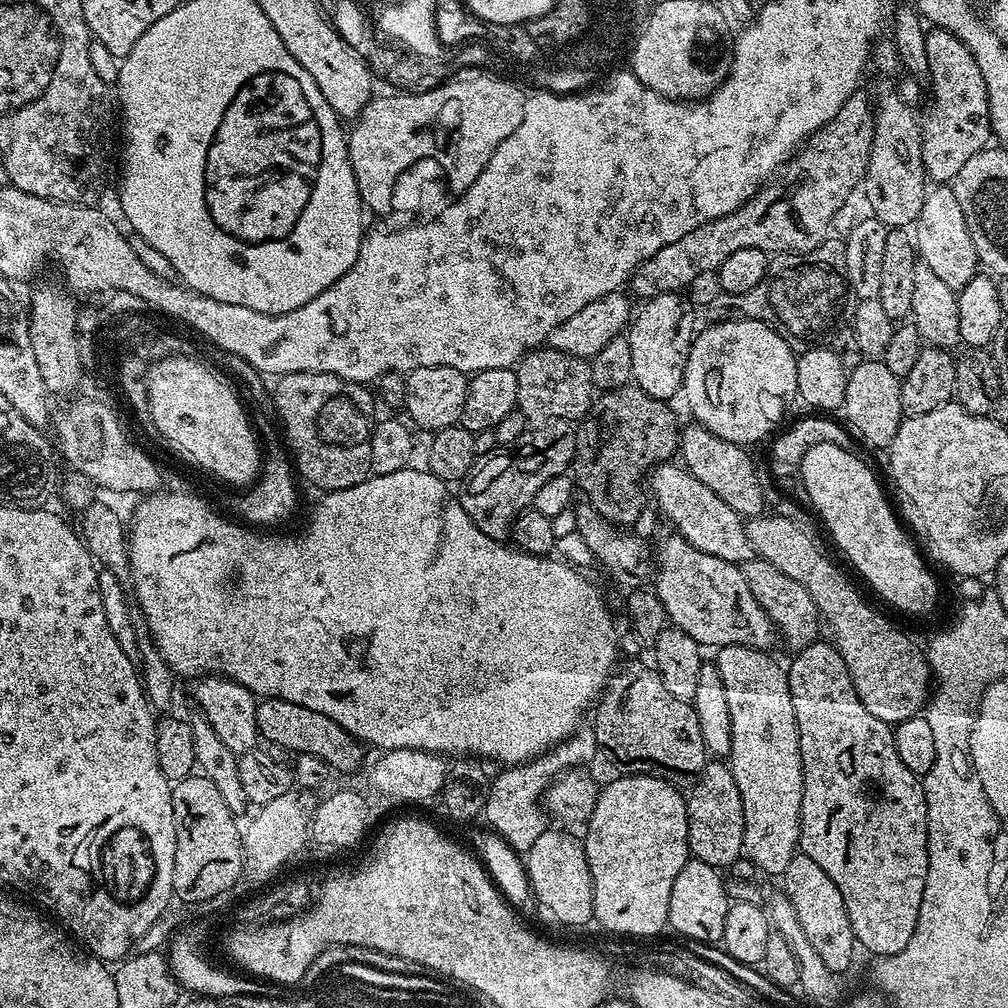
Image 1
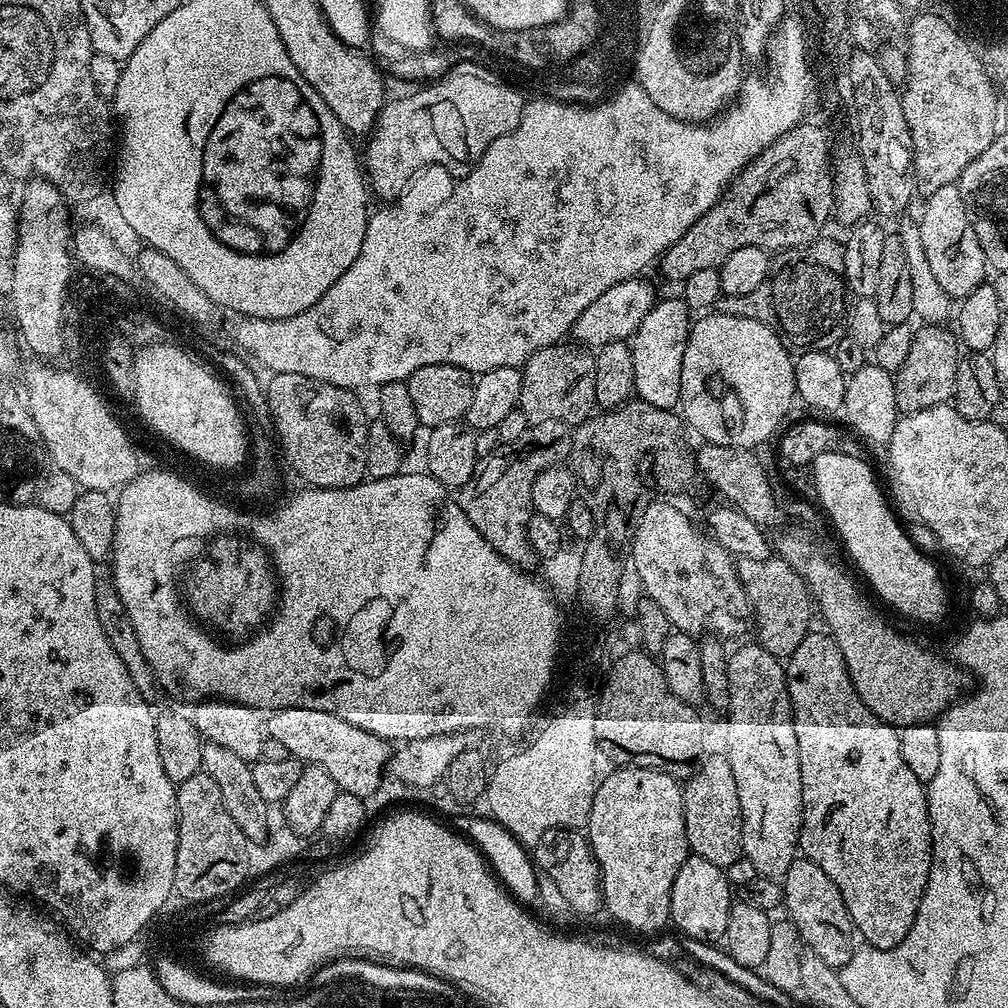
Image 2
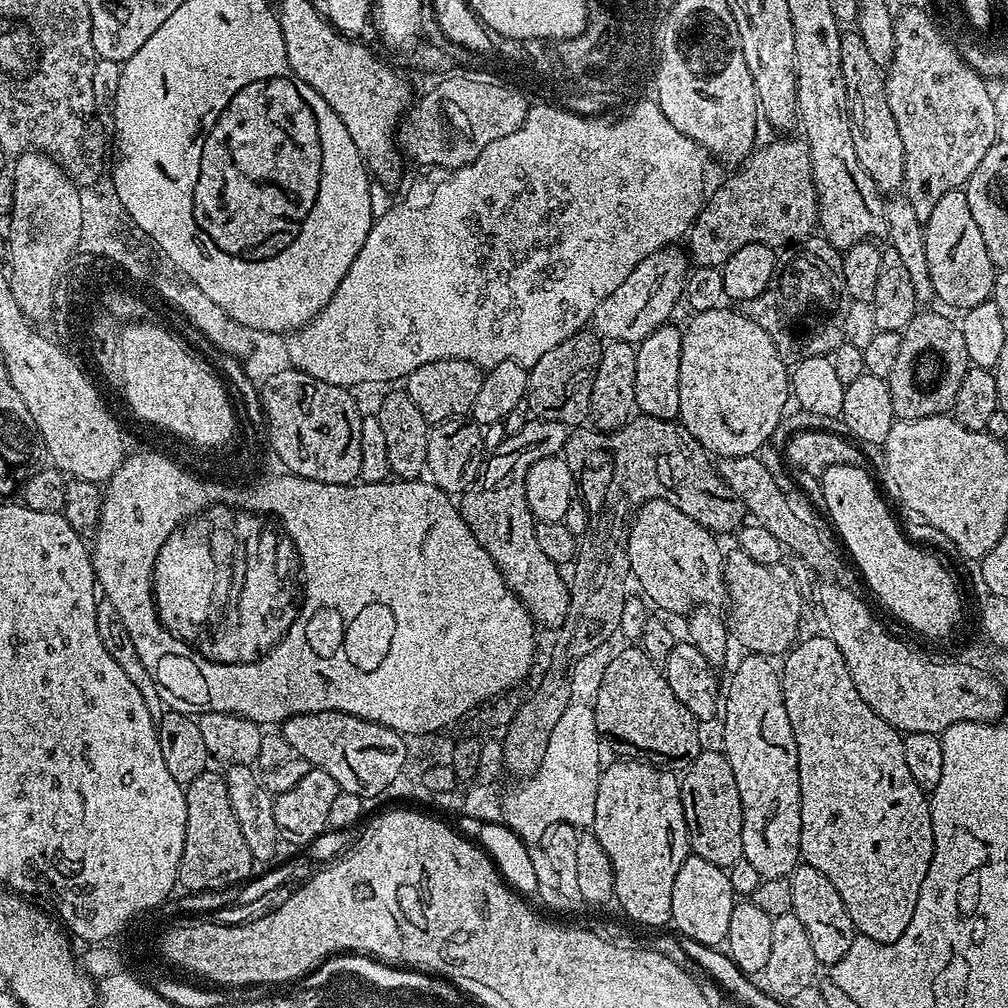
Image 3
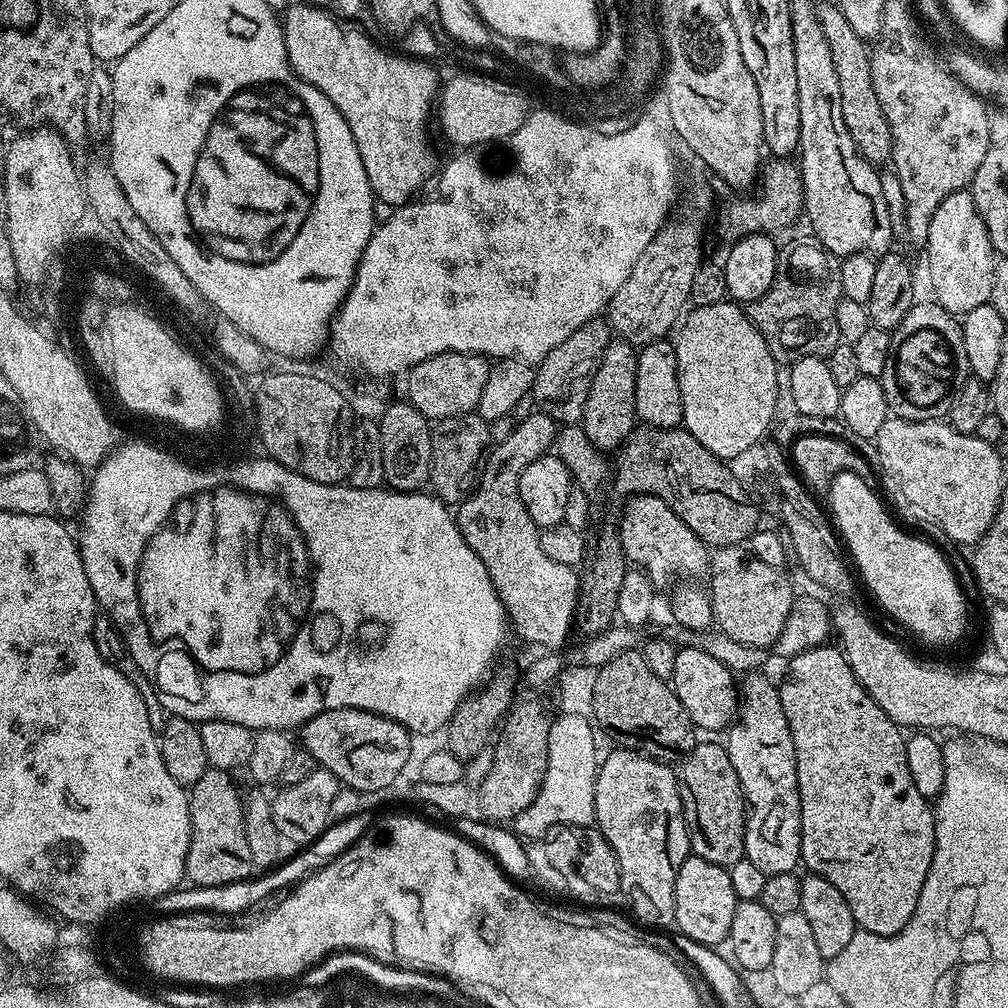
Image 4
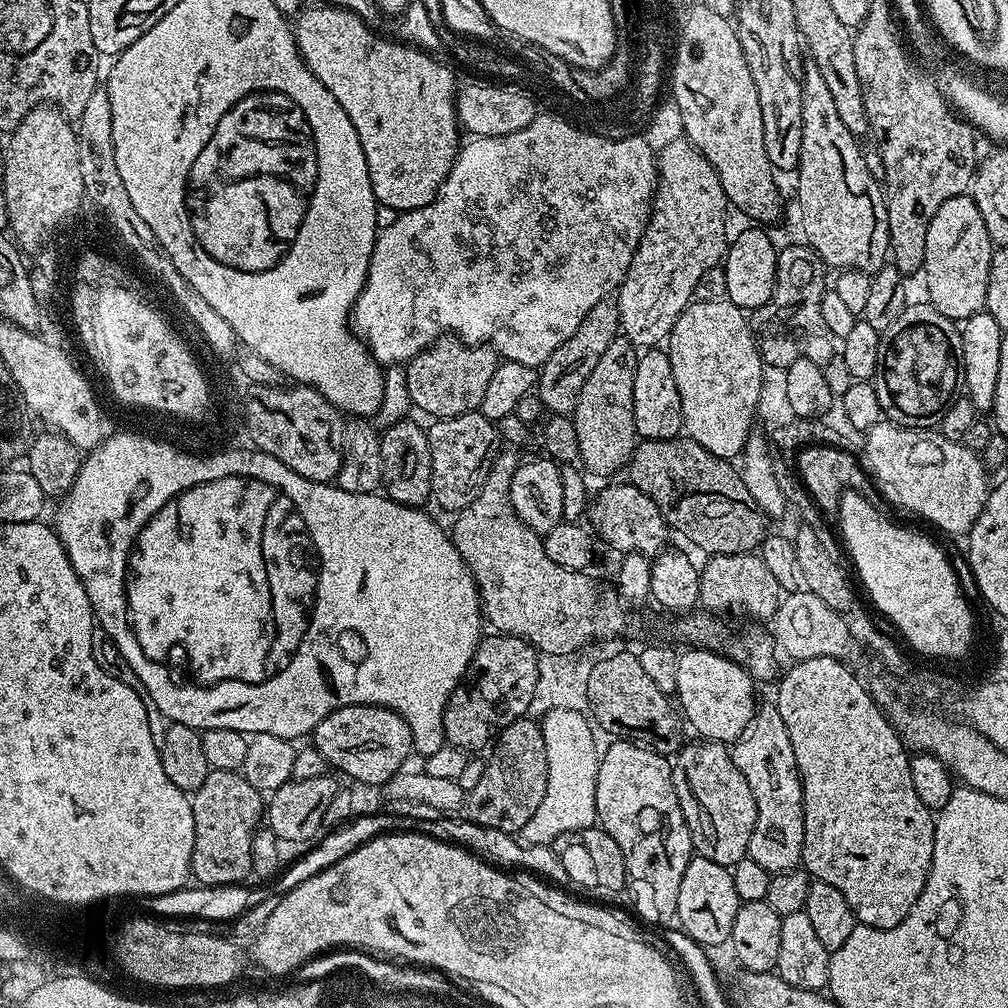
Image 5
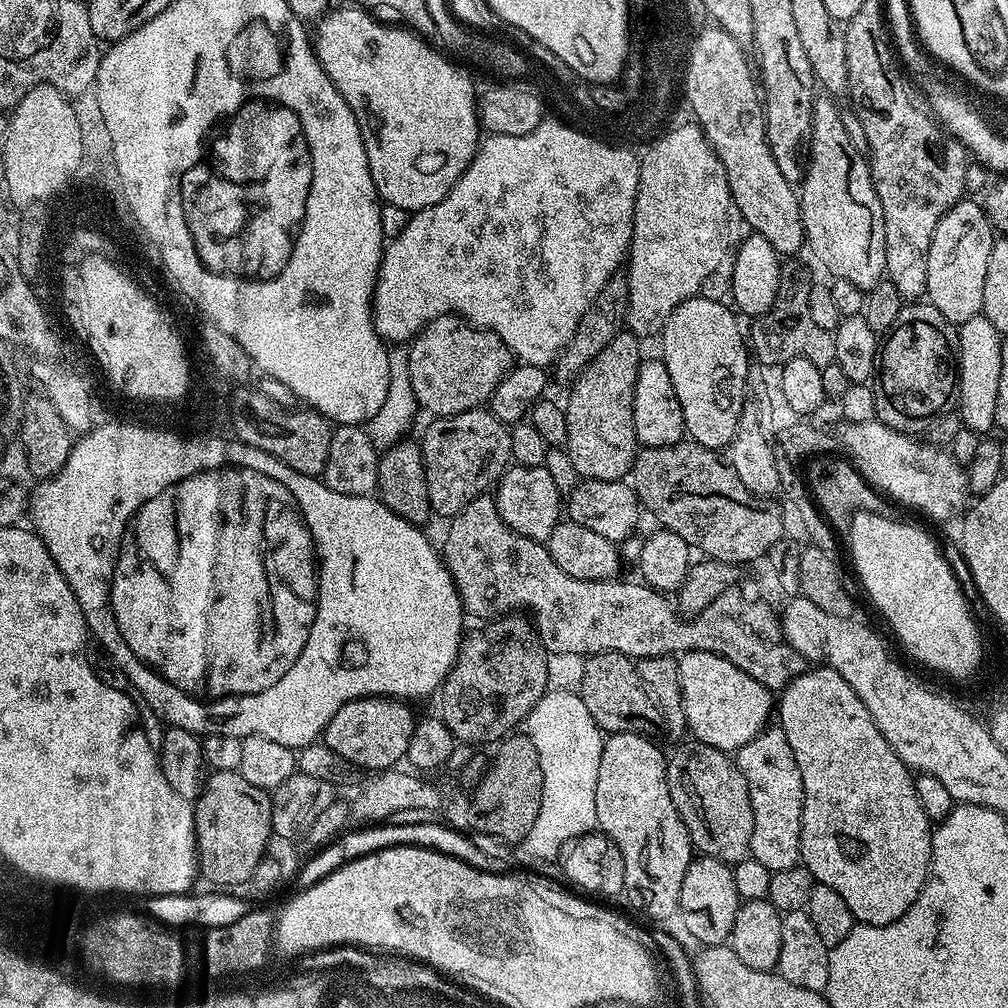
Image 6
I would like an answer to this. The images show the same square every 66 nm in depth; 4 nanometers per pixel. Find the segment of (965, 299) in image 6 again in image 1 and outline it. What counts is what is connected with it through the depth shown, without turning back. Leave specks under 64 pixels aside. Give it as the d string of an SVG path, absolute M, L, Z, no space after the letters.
M937 183L925 191L922 210L914 225L914 243L919 263L934 270L936 277L946 282L946 286L959 290L970 282L970 278L977 276L974 238L970 238L970 230L966 230L962 205L958 203L958 198L954 198L954 190L947 183Z

